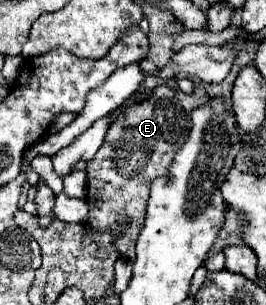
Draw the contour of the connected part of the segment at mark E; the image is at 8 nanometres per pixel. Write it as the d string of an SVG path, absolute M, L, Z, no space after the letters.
M196 84L194 94L156 86L148 100L132 104L124 114L112 120L104 144L88 162L88 224L96 230L108 230L126 220L126 228L114 238L114 246L122 258L134 258L134 246L144 224L146 202L150 198L150 186L156 178L168 174L168 166L172 164L176 150L180 150L190 134L192 110L204 106L206 102L210 102L210 96L202 84Z

